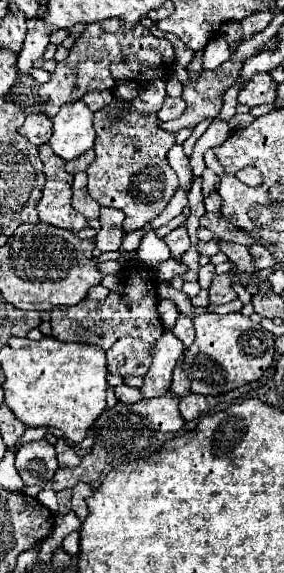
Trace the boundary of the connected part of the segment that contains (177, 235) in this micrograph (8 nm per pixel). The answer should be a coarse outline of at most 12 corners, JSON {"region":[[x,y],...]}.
{"region":[[186,226],[172,230],[164,240],[174,260],[190,248]]}

